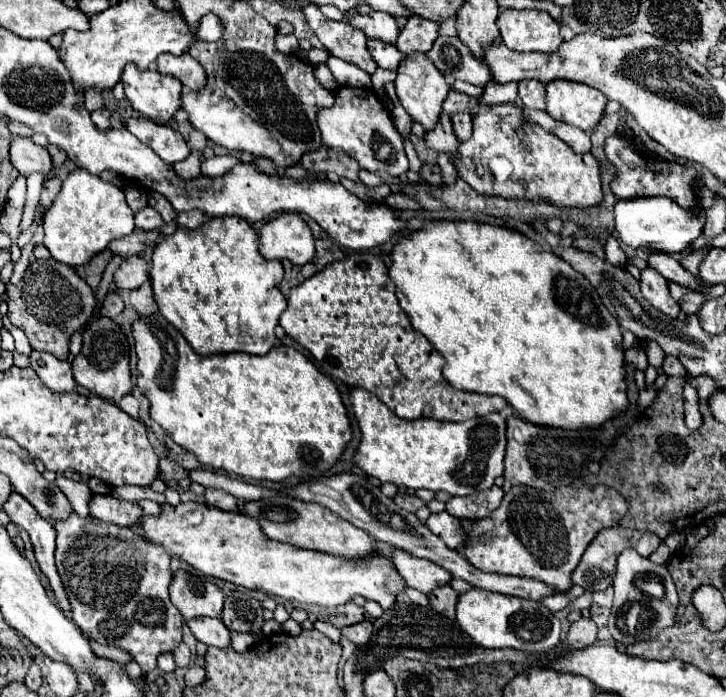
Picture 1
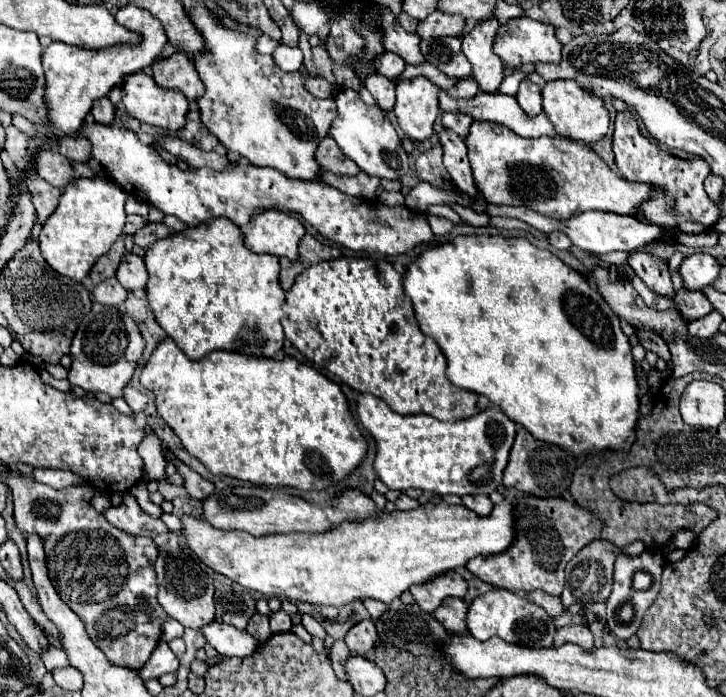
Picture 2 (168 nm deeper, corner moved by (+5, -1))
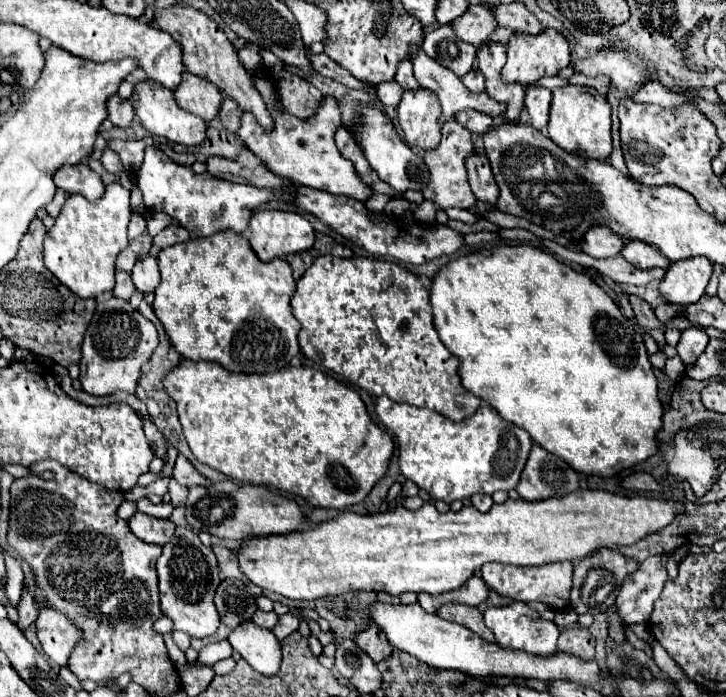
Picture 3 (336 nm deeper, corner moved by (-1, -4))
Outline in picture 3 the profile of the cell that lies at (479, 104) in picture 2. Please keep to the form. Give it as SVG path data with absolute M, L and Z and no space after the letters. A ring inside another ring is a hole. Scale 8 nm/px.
M418 45L410 47L410 61L412 61L412 65L414 65L414 77L416 77L416 81L418 81L422 87L434 91L434 93L438 95L438 99L440 99L440 105L442 105L440 123L446 123L448 119L452 119L456 113L460 113L460 111L464 111L464 109L482 111L482 113L486 113L486 115L490 115L492 119L498 119L498 121L500 121L500 119L502 119L502 121L506 119L506 117L504 117L504 113L506 113L506 103L498 103L498 101L490 99L486 93L470 93L470 91L466 91L466 87L462 85L460 77L456 77L450 69L442 67L440 63L436 63L432 57L428 57L428 55L422 51L422 47L418 47Z

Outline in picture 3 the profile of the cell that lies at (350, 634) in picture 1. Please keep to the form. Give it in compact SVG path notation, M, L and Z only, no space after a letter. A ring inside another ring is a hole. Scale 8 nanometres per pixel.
M370 623L368 629L360 631L360 633L354 637L354 643L356 643L362 651L366 651L366 653L370 655L370 659L376 661L376 663L382 661L382 659L386 659L386 657L390 657L390 651L392 651L386 635L384 635L382 629L378 629L374 623Z

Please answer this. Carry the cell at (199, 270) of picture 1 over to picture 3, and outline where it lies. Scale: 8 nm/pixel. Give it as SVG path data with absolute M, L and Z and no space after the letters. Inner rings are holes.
M226 229L212 237L190 239L166 247L160 251L158 263L162 283L156 289L154 311L164 325L170 343L184 359L216 361L236 373L268 373L288 367L290 359L300 351L296 341L300 323L290 309L290 297L294 295L296 283L286 259L276 257L264 263L254 255L250 243L240 233Z

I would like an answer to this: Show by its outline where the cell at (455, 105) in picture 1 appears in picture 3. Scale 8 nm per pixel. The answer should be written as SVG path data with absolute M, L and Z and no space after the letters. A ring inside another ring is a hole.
M472 69L468 71L464 77L462 77L462 83L472 91L472 93L482 93L484 91L484 79L482 79L482 73Z

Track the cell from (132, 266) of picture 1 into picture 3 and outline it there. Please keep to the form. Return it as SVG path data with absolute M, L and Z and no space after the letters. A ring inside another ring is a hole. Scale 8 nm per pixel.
M144 255L132 269L132 281L140 293L154 291L160 285L160 271L158 261L152 255Z

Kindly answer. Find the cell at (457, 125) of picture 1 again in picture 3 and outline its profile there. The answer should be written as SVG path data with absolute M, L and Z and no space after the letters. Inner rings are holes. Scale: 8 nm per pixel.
M460 111L456 115L456 121L470 133L486 133L494 123L488 115L482 115L480 111Z

